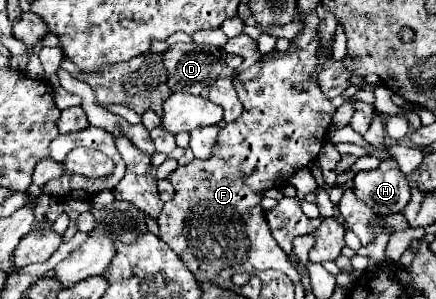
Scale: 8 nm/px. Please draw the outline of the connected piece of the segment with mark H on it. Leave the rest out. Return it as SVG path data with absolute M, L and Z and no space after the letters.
M381 159L373 171L359 171L353 177L353 193L379 215L401 213L411 197L405 173L393 159Z

